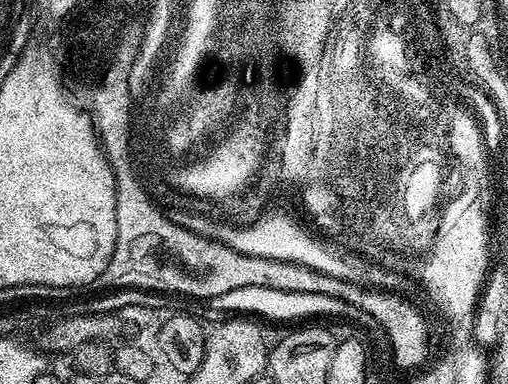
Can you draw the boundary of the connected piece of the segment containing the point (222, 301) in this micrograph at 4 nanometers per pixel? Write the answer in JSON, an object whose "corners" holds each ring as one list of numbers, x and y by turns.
{"corners":[[249,286,247,288,232,289,229,293,222,293,217,297,207,300,206,305,218,313,224,313,223,315,251,315,257,318,264,317,266,319,272,319,274,321,292,321,294,319,314,316,340,317,352,321,358,326,368,330,372,338,367,338,366,343,371,350,374,348,388,351,391,347,391,339,370,313,358,309,356,305,349,305,346,301,339,301,336,297,318,296,316,293,285,292,284,289]]}

